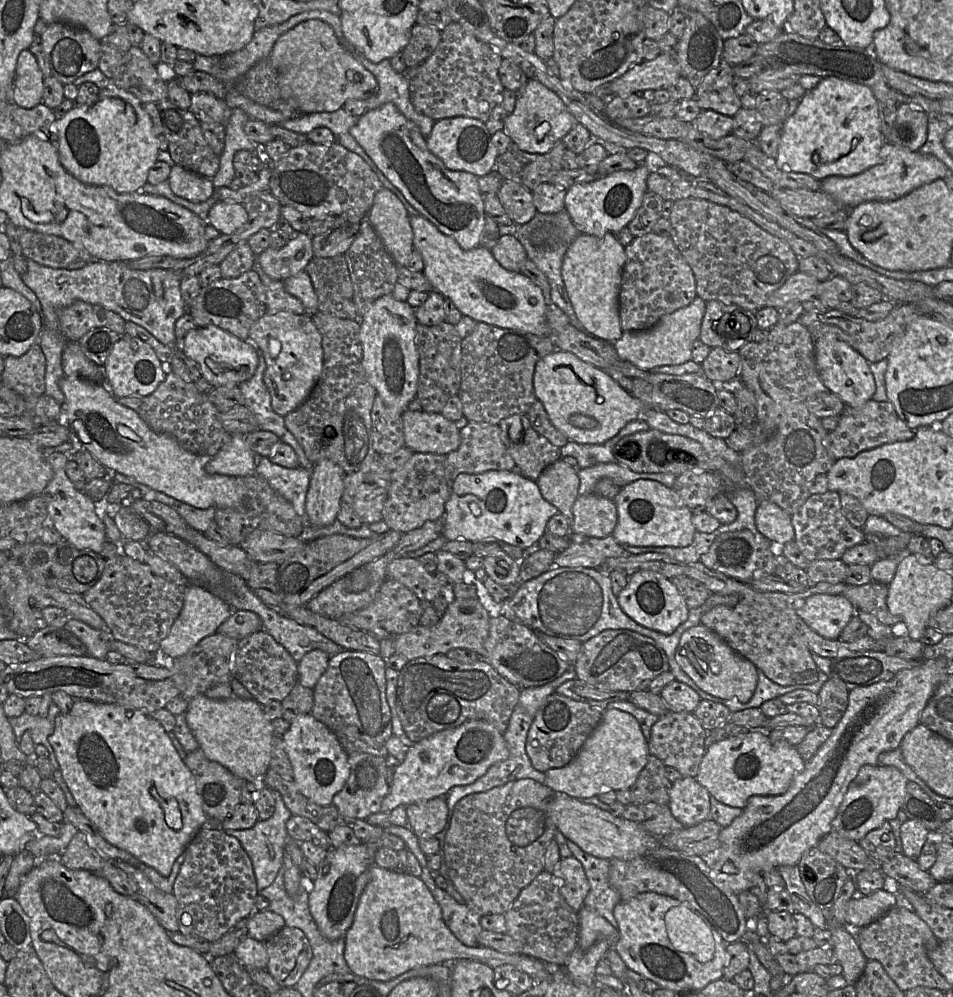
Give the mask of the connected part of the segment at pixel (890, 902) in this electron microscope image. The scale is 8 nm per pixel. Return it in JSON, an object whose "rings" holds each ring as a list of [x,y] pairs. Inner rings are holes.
{"rings":[[[856,889],[848,902],[846,922],[861,930],[895,906],[896,896],[884,889],[867,896]]]}

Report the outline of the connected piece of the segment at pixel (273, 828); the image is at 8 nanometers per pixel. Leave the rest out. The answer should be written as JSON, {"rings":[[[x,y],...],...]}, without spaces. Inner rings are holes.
{"rings":[[[273,790],[273,796],[276,800],[273,815],[265,821],[257,821],[256,824],[244,830],[226,829],[224,832],[236,838],[251,859],[253,871],[256,878],[256,884],[259,891],[270,886],[276,879],[279,870],[283,866],[283,855],[285,853],[285,845],[289,839],[286,823],[293,815],[285,805],[281,794]]]}

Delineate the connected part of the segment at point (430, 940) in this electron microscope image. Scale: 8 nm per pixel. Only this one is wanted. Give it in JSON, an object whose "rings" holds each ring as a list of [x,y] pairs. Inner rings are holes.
{"rings":[[[376,864],[369,869],[369,881],[360,895],[353,923],[344,940],[344,958],[351,972],[378,981],[389,981],[417,967],[448,964],[459,959],[475,960],[492,969],[510,964],[536,980],[547,979],[562,968],[523,954],[506,954],[484,946],[464,945],[445,924],[439,904],[419,877]]]}

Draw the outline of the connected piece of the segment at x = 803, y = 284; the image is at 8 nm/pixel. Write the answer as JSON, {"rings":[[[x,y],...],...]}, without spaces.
{"rings":[[[797,271],[774,291],[766,300],[765,306],[780,308],[788,302],[804,302],[817,297],[819,281],[809,274]]]}

